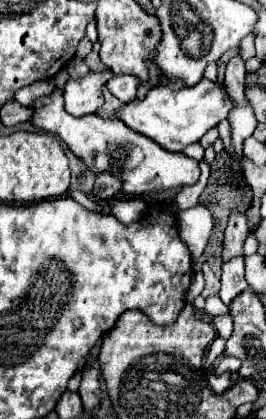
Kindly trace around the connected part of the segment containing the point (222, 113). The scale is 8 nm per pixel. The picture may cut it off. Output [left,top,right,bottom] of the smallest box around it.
[117,79,231,151]

